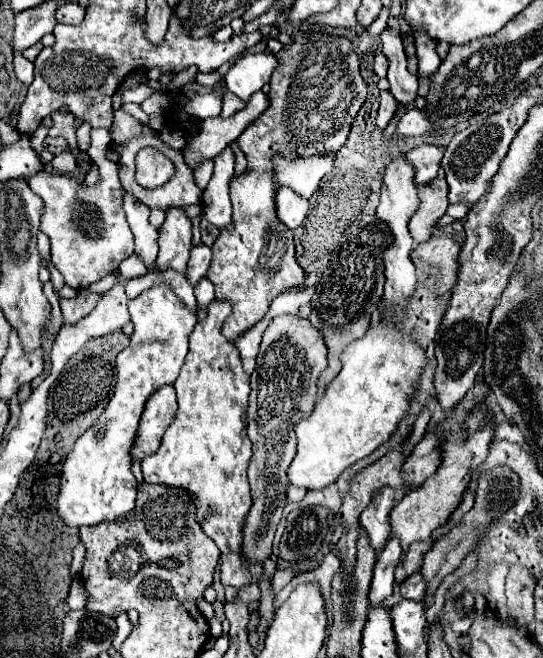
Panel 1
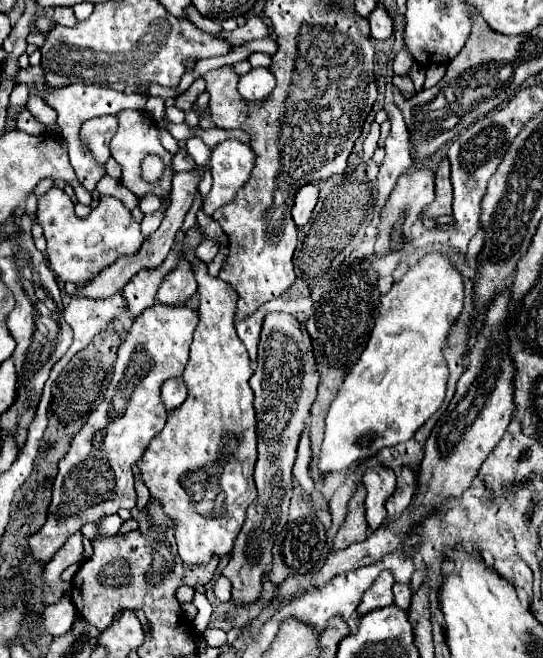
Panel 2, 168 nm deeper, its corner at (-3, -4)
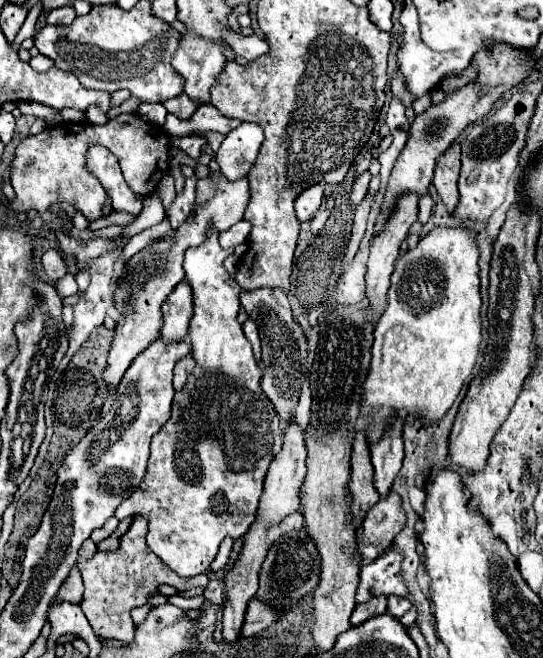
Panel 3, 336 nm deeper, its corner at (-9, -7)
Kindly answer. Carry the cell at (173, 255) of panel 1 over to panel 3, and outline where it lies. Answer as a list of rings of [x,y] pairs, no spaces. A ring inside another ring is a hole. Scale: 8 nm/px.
[[[182,281],[162,305],[162,319],[164,319],[160,331],[162,341],[164,343],[182,341],[186,337],[190,317],[192,317],[192,289],[186,281]]]

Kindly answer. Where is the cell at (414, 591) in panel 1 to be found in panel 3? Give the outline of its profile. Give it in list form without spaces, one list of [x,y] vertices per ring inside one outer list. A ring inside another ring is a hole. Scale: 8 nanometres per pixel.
[[[388,597],[388,615],[392,615],[392,617],[396,617],[396,619],[400,619],[408,609],[412,607],[412,603],[404,597],[404,599],[400,599],[400,597]]]

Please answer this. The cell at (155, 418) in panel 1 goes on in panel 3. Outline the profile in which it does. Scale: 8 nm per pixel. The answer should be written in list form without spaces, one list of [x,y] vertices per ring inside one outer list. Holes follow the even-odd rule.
[[[186,355],[186,357],[182,357],[178,363],[176,363],[176,367],[174,367],[174,389],[176,391],[180,391],[182,387],[184,387],[184,383],[186,383],[186,379],[188,379],[188,375],[192,373],[192,369],[194,369],[194,357],[192,355]]]

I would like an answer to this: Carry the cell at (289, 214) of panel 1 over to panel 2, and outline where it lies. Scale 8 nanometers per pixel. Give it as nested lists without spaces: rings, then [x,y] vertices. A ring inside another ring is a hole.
[[[308,184],[298,190],[296,200],[294,200],[294,208],[292,208],[292,218],[298,228],[308,224],[316,202],[318,202],[318,186],[316,184]]]

